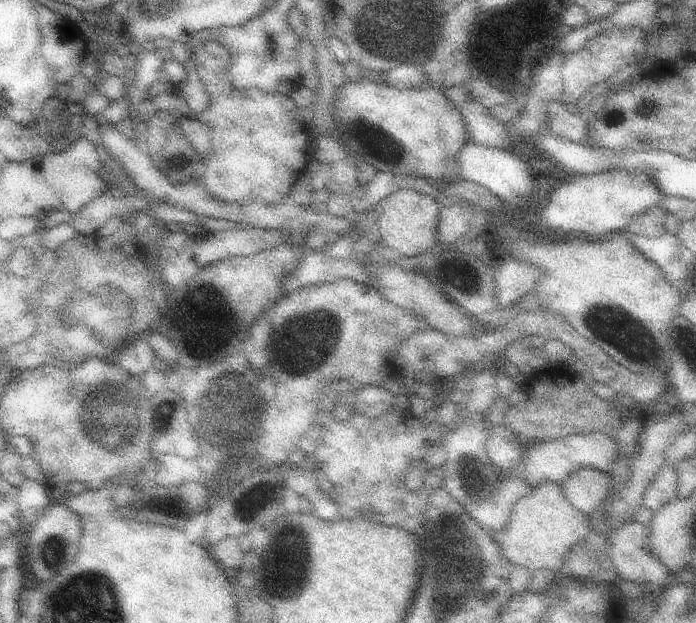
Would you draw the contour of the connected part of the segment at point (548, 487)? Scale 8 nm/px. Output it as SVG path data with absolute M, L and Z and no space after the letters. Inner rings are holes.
M543 482L531 490L527 498L515 500L511 516L501 532L501 552L509 564L519 564L531 574L541 568L559 570L569 554L569 550L581 544L591 532L589 516L579 512L565 496L561 484Z

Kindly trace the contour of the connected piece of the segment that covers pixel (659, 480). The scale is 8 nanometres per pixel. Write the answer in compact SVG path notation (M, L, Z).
M663 464L663 466L657 470L651 486L649 486L647 492L645 492L643 506L647 506L649 510L657 512L657 510L661 510L669 500L673 500L673 498L677 498L677 496L679 496L677 472L675 472L673 466Z

